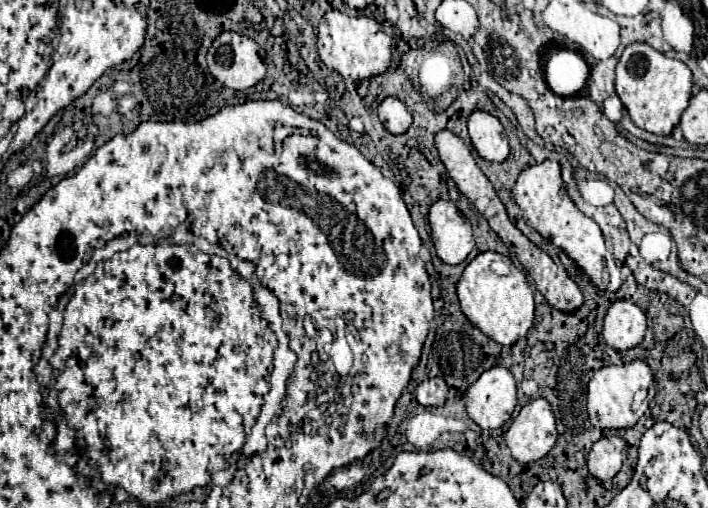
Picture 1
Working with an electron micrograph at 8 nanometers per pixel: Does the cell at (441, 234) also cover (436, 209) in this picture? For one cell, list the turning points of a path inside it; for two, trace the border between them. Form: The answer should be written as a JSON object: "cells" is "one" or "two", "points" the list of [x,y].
{"cells":"one","points":[[437,222]]}

